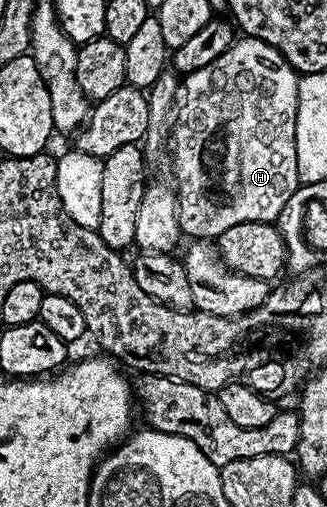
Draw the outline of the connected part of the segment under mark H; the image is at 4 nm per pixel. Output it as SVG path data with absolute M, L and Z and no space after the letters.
M242 35L211 66L188 73L171 116L171 148L177 193L177 217L189 238L216 238L239 222L273 222L299 186L295 154L295 118L299 74L267 42Z

